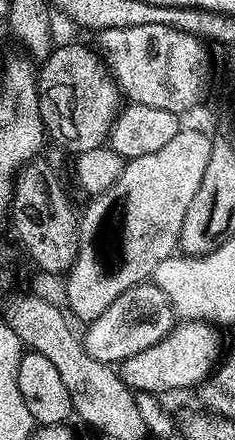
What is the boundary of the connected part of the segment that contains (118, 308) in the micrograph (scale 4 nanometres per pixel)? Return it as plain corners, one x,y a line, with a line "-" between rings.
152,282
136,284
131,290
119,294
119,298
99,314
99,318
88,324
83,332
83,343
91,358
116,366
122,360
139,354
139,350
158,344
172,331
174,323
175,313
167,294

